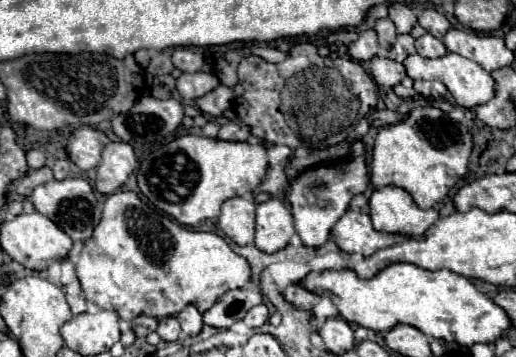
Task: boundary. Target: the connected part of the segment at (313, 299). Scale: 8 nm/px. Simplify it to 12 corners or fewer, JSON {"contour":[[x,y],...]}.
{"contour":[[291,283],[283,291],[287,301],[299,309],[313,309],[319,295],[301,283]]}

